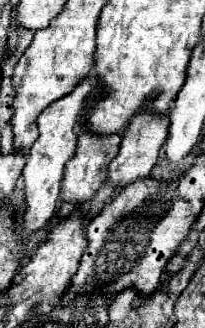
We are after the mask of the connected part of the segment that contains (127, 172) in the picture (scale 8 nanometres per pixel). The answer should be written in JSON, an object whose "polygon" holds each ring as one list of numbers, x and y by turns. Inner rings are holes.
{"polygon":[[144,108,140,112,140,116,136,116,128,124,126,132,122,134,120,152,108,166,108,182,112,182,116,188,124,188,124,186,128,186,140,178,150,176,154,164,158,162,158,156,160,156,164,142,166,142,166,114,154,116,150,112,150,108]]}

